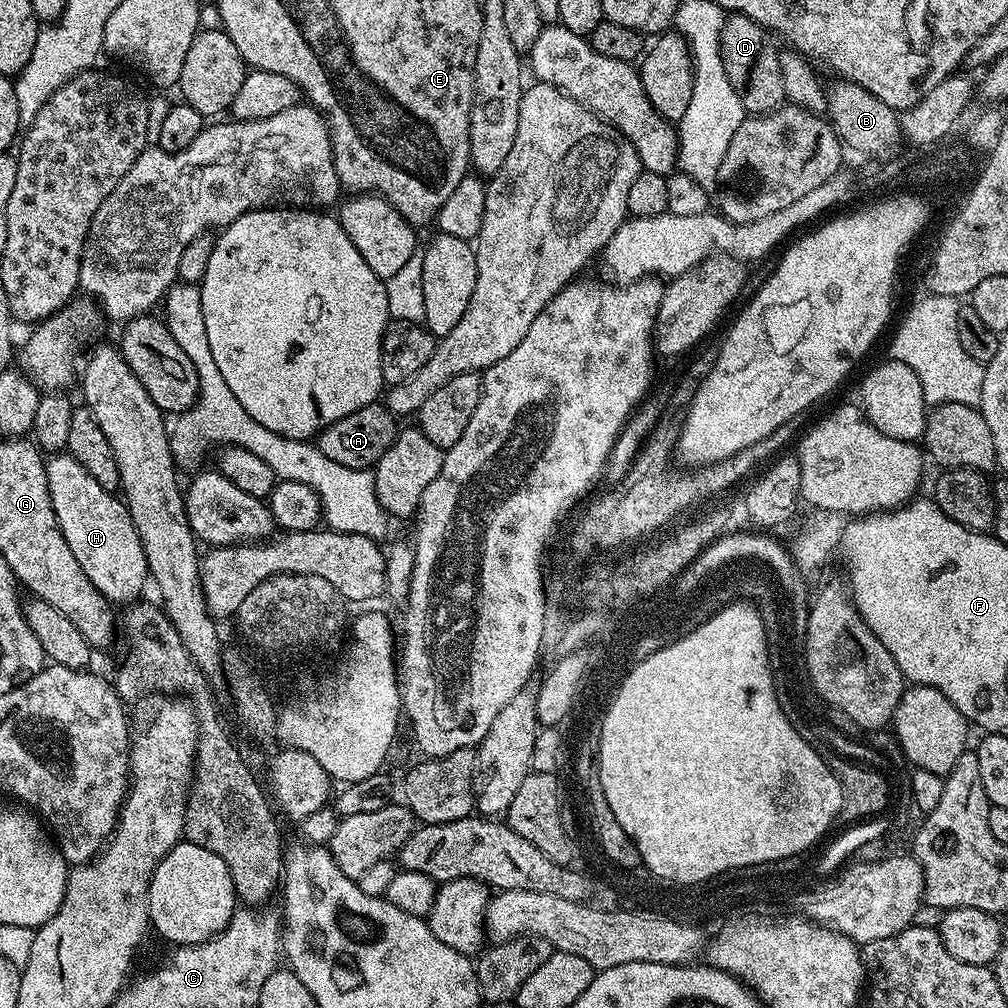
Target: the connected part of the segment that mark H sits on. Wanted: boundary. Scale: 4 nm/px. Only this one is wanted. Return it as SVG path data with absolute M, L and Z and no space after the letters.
M52 454L47 457L48 485L58 526L66 538L78 566L86 570L86 578L113 605L127 606L141 599L140 591L150 577L146 566L146 554L134 530L134 522L128 513L128 505L119 495L102 490L86 469L67 454Z

